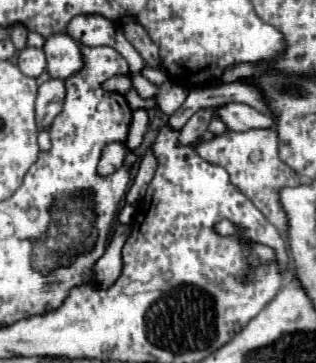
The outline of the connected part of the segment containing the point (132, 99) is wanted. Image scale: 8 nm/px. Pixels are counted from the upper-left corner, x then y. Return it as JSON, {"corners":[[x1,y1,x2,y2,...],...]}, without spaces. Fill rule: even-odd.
{"corners":[[131,88,129,92,127,92,127,102,129,102,129,106,131,106,131,110,151,110,153,106,155,106,155,102,153,99,147,100,147,98,141,98,139,94,137,94,137,90,135,88]]}

